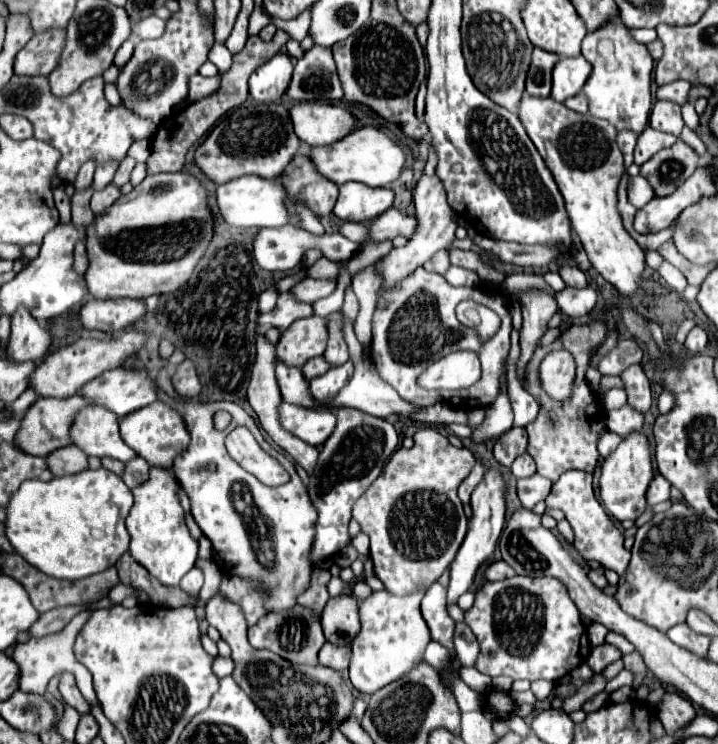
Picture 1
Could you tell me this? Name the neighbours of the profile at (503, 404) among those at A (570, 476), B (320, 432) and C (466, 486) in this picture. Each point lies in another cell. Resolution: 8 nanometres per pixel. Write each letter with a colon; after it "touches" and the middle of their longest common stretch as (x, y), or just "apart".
A: apart
B: apart
C: apart

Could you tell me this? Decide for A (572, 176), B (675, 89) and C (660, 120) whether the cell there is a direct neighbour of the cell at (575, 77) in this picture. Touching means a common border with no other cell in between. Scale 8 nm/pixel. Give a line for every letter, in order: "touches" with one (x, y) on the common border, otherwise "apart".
A: touches (556, 100)
B: apart
C: apart

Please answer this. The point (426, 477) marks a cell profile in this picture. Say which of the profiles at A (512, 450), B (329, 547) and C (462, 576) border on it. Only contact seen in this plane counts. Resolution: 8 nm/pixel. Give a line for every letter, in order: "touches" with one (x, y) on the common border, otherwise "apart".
A: apart
B: touches (372, 482)
C: touches (460, 544)

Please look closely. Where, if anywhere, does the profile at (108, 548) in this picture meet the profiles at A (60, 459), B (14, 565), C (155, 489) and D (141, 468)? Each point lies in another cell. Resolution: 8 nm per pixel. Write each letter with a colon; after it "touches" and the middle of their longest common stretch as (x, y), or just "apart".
A: touches (71, 474)
B: touches (59, 577)
C: touches (126, 518)
D: touches (124, 482)

